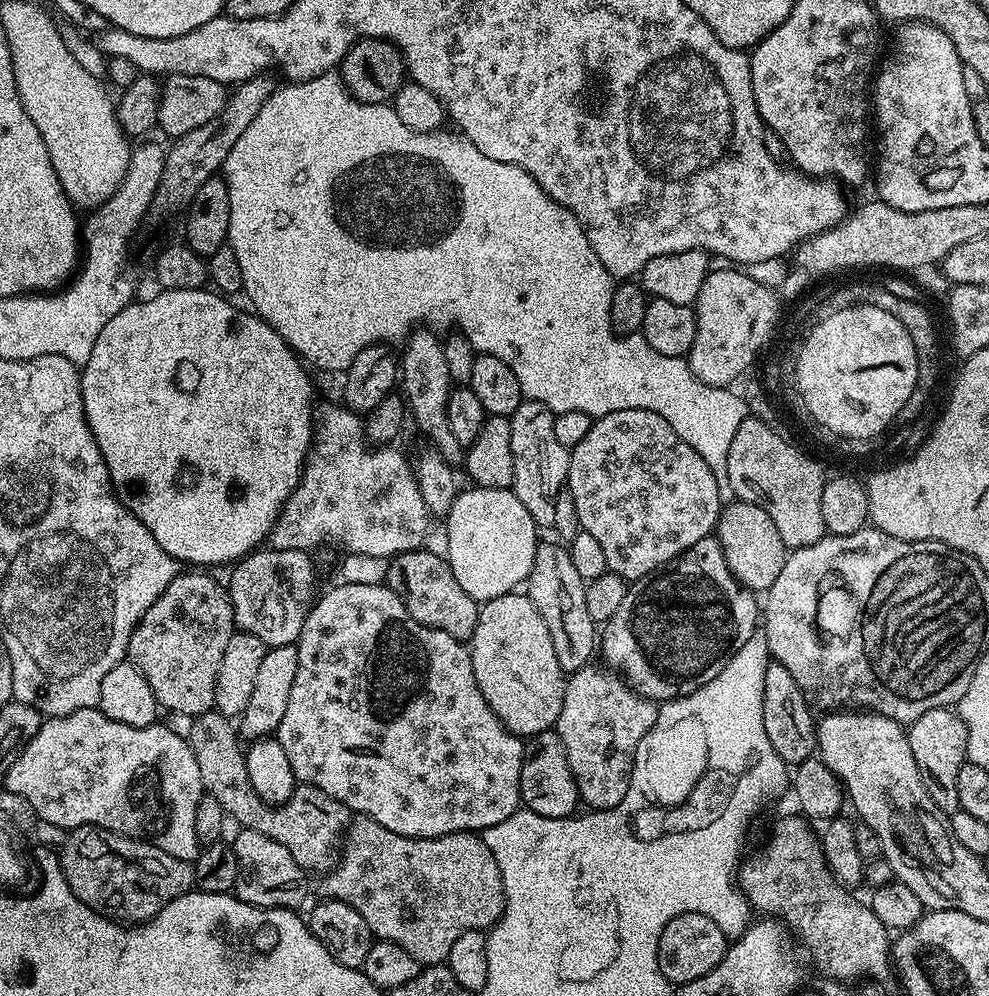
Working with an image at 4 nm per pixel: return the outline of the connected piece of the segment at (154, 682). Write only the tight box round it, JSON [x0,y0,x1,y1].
[127,570,234,718]

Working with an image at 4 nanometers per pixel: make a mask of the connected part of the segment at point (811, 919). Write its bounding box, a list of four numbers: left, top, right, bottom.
[738,814,890,980]

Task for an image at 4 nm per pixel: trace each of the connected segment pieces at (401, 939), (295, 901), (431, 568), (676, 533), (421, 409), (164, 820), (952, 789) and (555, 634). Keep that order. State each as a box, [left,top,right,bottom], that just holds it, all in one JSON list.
[[320,818,504,965],[232,828,308,909],[386,551,480,641],[566,408,722,582],[398,330,462,466],[2,707,206,862],[907,707,968,814],[526,542,598,674]]

